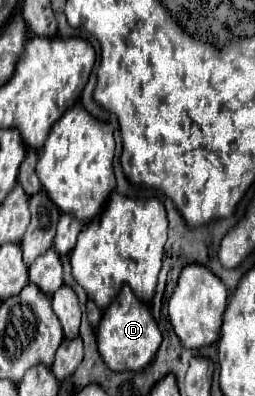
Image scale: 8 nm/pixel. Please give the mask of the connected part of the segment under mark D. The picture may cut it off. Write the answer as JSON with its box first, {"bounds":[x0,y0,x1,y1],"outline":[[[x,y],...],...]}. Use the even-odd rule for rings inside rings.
{"bounds":[97,285,161,371],"outline":[[[127,285],[113,299],[113,303],[105,309],[99,329],[97,329],[97,345],[99,345],[99,353],[105,365],[111,371],[141,371],[153,361],[161,345],[161,331],[149,307],[143,301],[139,301]]]}

